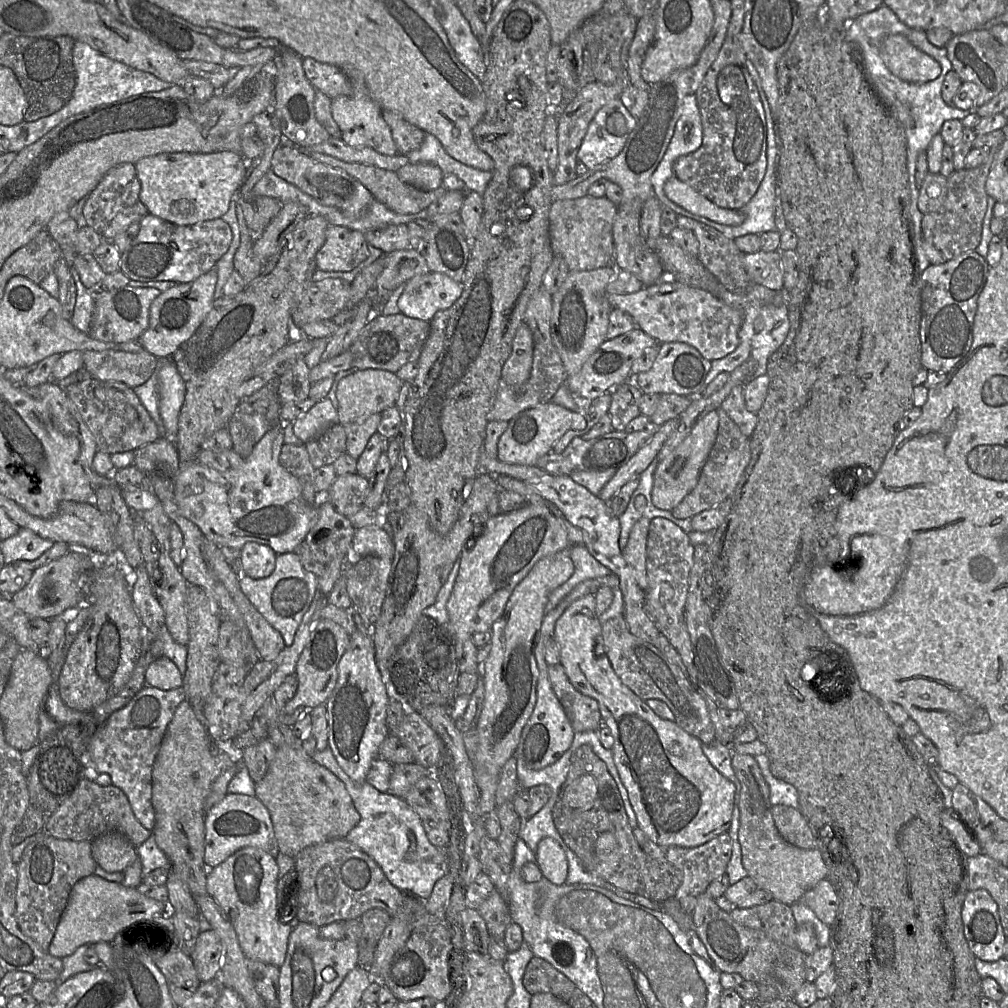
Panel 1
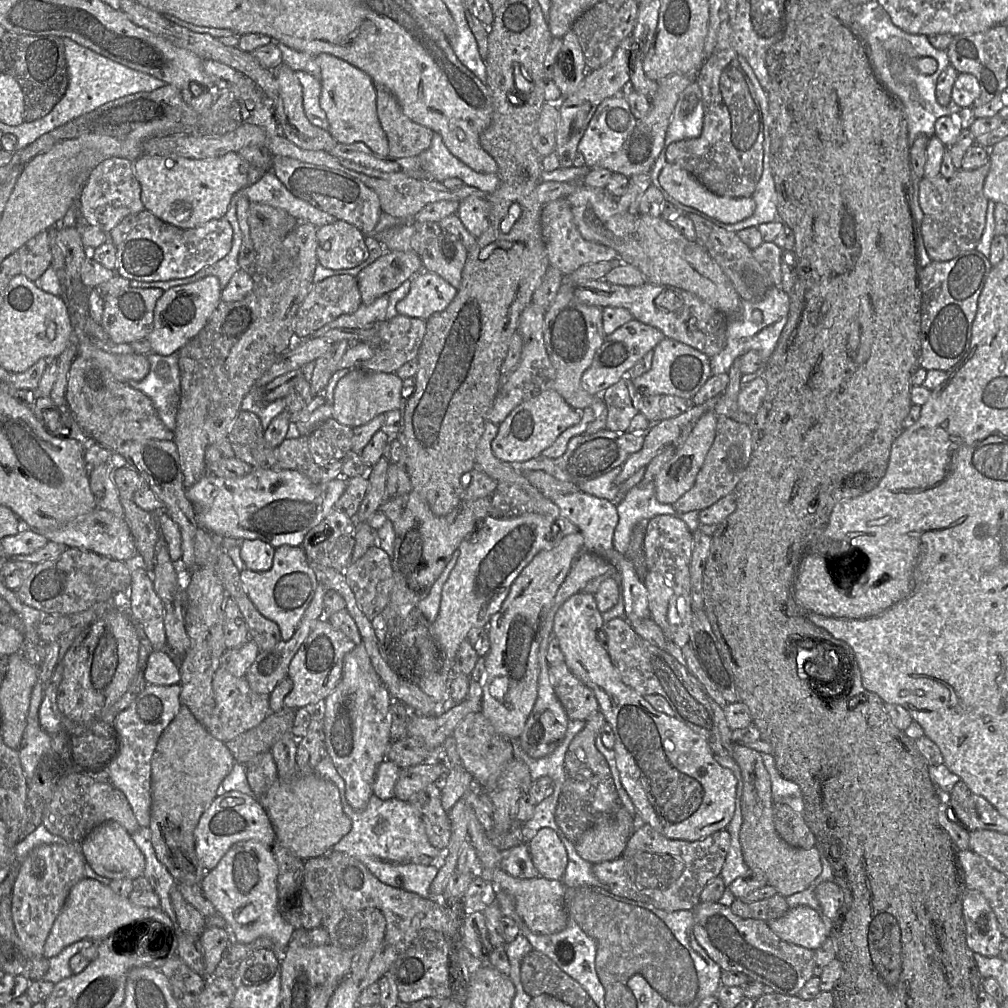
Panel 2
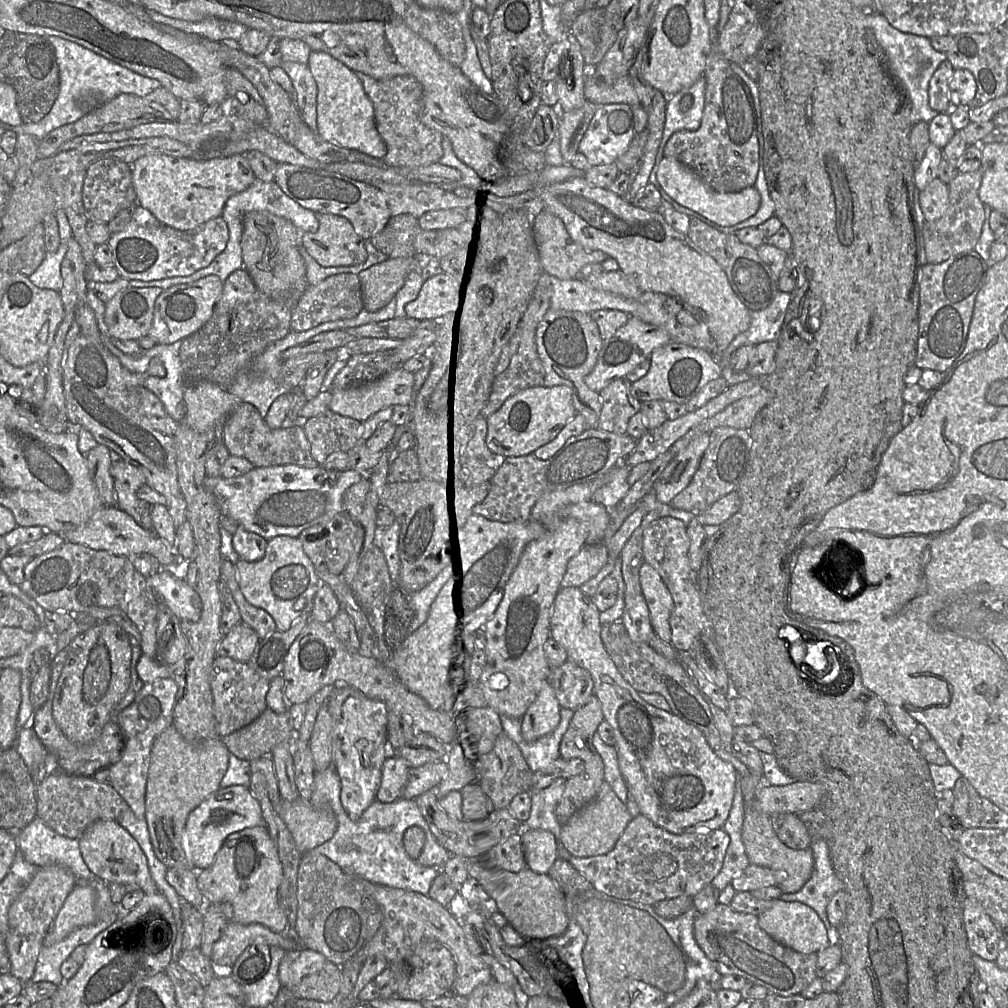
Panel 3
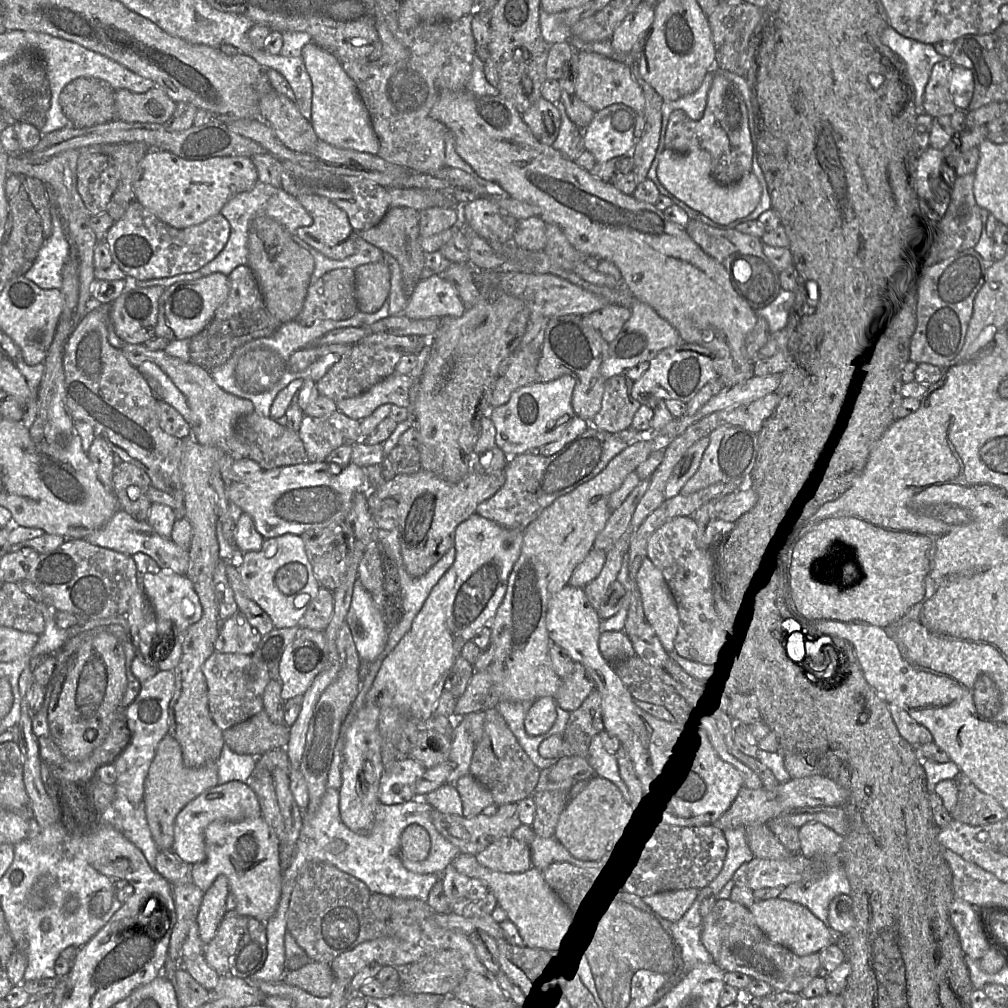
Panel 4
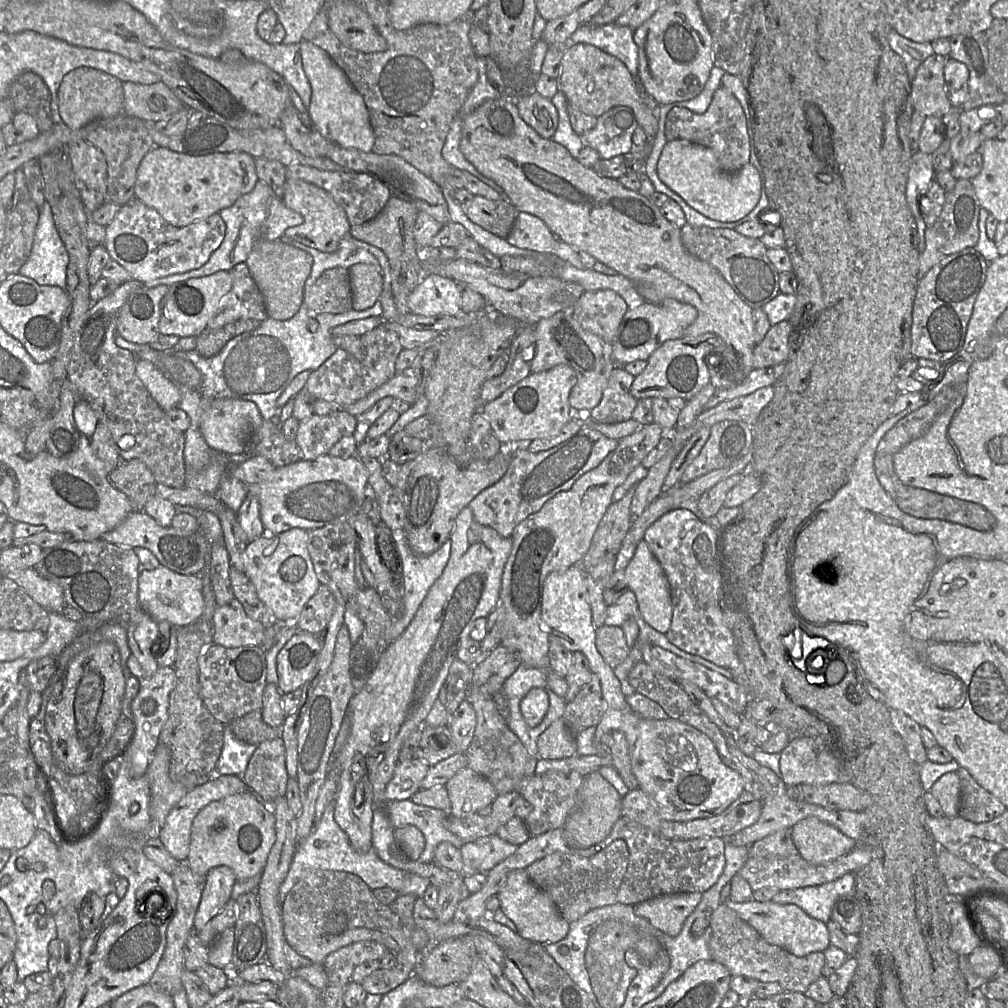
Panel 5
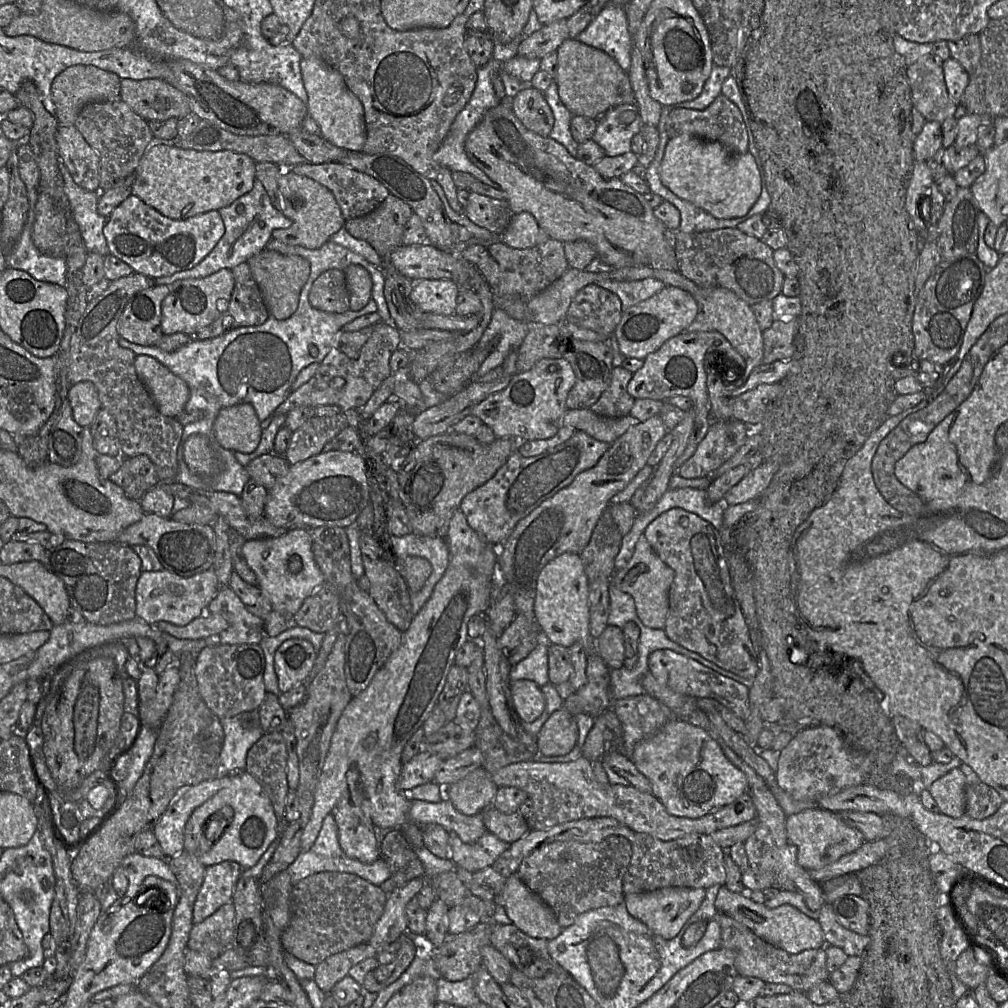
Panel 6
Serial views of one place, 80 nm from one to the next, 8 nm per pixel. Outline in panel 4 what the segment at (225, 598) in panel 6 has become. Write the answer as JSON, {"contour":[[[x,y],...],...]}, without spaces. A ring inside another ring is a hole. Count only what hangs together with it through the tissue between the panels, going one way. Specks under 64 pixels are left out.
{"contour":[[[237,611],[221,622],[215,650],[220,653],[252,655],[262,637],[257,629],[249,624],[245,615]]]}

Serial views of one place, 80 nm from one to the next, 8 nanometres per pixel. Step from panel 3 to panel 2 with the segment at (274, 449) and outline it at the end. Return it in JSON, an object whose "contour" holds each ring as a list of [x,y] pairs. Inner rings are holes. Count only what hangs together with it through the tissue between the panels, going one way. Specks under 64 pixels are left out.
{"contour":[[[240,410],[233,421],[227,438],[235,457],[249,464],[253,469],[291,469],[305,475],[312,483],[321,483],[320,467],[309,451],[308,436],[286,438],[278,447],[271,447],[265,440],[264,429],[259,417],[250,411]]]}

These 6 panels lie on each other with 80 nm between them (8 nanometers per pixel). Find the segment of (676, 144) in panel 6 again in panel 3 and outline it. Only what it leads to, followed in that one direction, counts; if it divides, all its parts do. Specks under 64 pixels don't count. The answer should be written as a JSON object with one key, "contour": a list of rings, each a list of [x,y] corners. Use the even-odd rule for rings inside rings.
{"contour":[[[663,157],[658,167],[657,181],[673,200],[720,226],[733,226],[749,219],[756,214],[761,203],[760,194],[754,186],[734,193],[716,192],[695,171],[673,157]]]}

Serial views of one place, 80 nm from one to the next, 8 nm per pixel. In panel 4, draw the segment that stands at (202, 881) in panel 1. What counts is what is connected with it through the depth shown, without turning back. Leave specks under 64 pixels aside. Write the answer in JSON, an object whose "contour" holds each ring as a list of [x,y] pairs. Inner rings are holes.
{"contour":[[[166,735],[158,744],[144,783],[146,819],[158,850],[171,850],[177,814],[205,790],[218,785],[217,764],[189,768],[183,763],[182,750],[175,738]]]}

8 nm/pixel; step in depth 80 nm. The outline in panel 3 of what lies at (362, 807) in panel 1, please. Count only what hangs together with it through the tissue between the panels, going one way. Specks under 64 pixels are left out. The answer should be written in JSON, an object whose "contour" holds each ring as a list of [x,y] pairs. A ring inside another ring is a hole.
{"contour":[[[333,765],[323,771],[315,771],[313,777],[312,796],[309,804],[315,808],[330,808],[337,820],[337,829],[333,837],[327,842],[317,846],[303,855],[324,855],[336,863],[345,874],[357,875],[370,882],[381,884],[393,888],[413,891],[427,896],[431,884],[436,876],[438,876],[439,868],[422,866],[415,859],[410,858],[403,845],[403,835],[411,826],[418,826],[427,835],[428,828],[424,823],[424,819],[415,799],[400,798],[395,802],[382,803],[378,800],[374,802],[363,812],[361,818],[353,822],[344,810],[341,800],[341,781],[339,775],[333,768]]]}

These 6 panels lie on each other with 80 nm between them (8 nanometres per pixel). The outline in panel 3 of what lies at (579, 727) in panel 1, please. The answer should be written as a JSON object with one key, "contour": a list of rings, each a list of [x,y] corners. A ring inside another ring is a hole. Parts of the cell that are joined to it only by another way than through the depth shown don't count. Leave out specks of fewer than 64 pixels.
{"contour":[[[570,660],[552,668],[548,681],[561,708],[576,711],[587,704],[593,694],[594,682],[590,673]]]}

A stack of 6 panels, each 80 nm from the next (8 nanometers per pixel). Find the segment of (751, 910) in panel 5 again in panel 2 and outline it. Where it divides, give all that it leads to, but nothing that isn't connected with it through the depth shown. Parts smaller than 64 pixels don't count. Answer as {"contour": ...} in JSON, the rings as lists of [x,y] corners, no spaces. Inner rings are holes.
{"contour":[[[808,906],[790,908],[782,917],[767,922],[783,941],[815,952],[829,938],[819,915]]]}

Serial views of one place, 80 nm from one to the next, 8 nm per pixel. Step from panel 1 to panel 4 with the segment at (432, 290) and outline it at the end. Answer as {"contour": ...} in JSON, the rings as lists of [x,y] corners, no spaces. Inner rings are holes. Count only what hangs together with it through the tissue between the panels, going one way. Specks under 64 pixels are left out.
{"contour":[[[441,275],[420,279],[413,287],[402,314],[413,320],[460,317],[465,306],[454,287]]]}

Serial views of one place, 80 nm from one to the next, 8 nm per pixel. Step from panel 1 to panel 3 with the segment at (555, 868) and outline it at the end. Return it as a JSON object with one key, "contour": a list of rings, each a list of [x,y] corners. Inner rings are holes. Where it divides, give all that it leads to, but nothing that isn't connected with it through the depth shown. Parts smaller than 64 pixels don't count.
{"contour":[[[525,830],[521,836],[531,871],[547,874],[559,858],[559,841],[548,830]]]}

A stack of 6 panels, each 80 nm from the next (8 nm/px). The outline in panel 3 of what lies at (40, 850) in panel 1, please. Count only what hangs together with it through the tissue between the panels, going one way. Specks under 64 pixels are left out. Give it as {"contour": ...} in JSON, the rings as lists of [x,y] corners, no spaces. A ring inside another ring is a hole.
{"contour":[[[57,864],[42,866],[11,904],[8,911],[8,932],[5,935],[6,947],[10,959],[10,973],[23,983],[32,981],[45,936],[76,884],[77,878],[69,869]]]}

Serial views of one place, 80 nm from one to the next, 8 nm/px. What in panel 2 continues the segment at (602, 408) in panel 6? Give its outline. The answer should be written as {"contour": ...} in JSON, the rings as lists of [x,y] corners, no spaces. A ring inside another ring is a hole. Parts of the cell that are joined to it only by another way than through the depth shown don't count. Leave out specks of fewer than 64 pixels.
{"contour":[[[627,376],[607,388],[601,394],[607,408],[606,429],[627,432],[632,418],[640,412],[642,397]]]}

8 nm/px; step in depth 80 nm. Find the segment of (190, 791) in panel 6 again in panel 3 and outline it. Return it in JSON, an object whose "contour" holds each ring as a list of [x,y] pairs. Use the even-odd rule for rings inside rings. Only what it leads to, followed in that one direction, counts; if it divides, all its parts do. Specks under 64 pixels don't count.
{"contour":[[[245,786],[219,788],[203,800],[188,815],[185,824],[185,842],[194,863],[194,871],[209,868],[225,839],[232,833],[257,826],[266,827],[260,804]]]}

